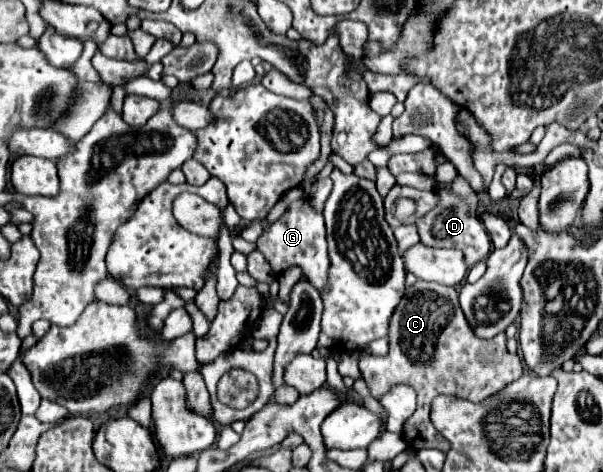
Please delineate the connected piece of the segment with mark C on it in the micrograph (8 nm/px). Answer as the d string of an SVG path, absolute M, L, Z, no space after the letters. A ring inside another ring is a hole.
M417 280L405 290L405 296L389 320L389 352L385 356L361 352L359 370L371 396L377 400L397 384L411 386L419 402L413 416L403 424L405 442L415 450L437 448L449 452L451 444L445 442L429 418L433 398L447 394L469 402L481 402L517 380L523 374L523 366L517 354L507 352L505 342L505 334L477 340L477 336L469 332L469 324L459 308L457 288Z

